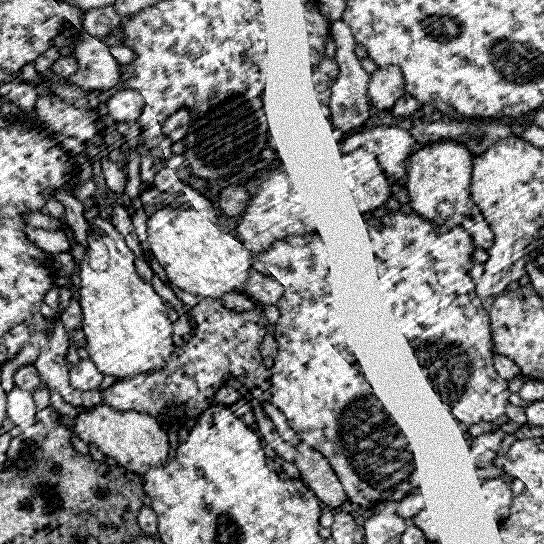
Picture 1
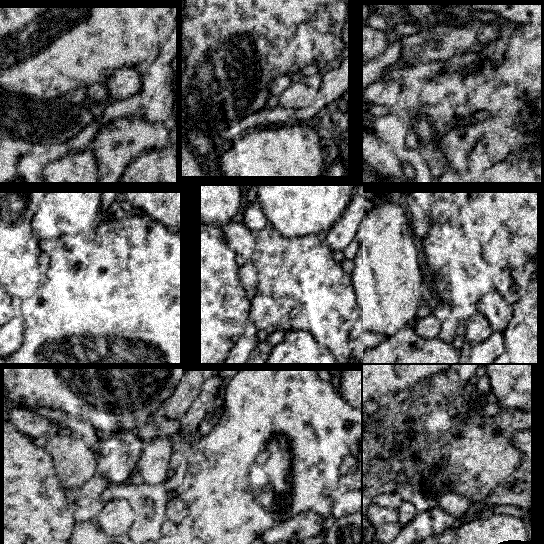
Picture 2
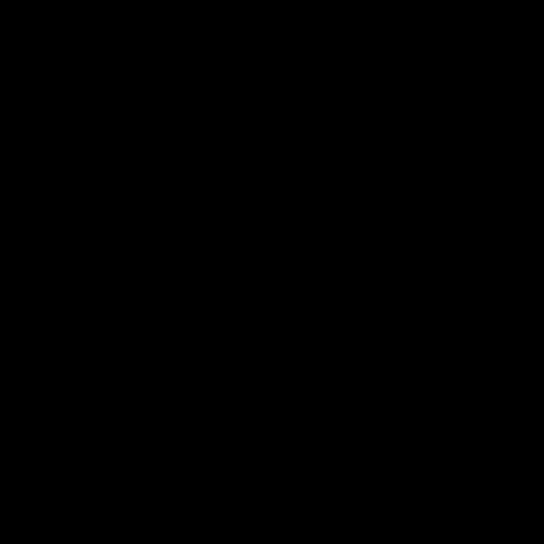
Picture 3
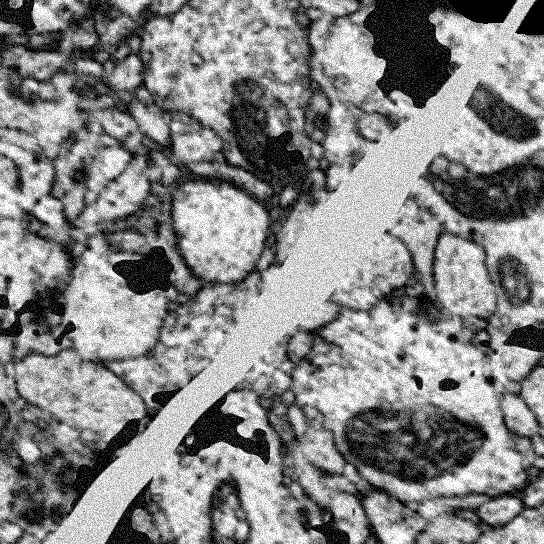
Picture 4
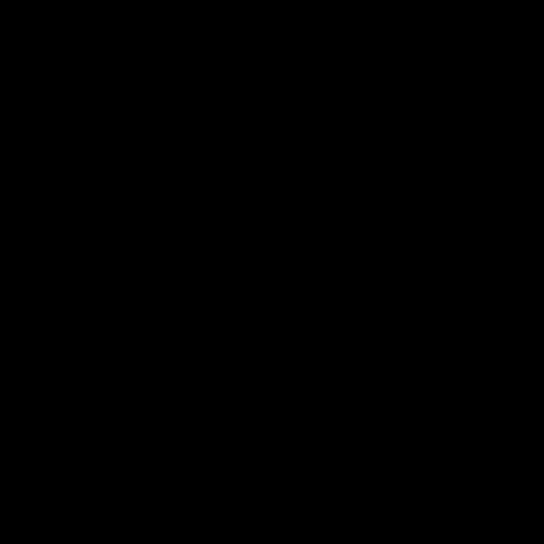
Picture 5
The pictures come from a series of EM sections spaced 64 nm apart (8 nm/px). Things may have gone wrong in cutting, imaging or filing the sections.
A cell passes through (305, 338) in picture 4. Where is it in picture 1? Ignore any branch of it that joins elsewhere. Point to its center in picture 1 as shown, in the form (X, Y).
(270, 348)

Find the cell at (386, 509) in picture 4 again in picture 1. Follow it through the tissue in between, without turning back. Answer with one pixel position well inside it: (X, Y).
(383, 530)

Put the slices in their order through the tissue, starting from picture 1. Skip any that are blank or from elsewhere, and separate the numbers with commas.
1, 2, 4

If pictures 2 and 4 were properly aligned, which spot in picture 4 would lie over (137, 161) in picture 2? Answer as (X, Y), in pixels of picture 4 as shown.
(397, 239)

